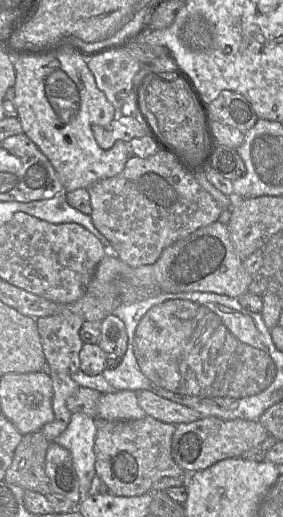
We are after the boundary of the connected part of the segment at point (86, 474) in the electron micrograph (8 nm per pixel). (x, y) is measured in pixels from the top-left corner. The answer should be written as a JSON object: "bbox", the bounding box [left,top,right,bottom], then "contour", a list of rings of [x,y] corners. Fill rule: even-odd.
{"bbox":[55,413,97,501],"contour":[[[73,413],[68,427],[55,443],[69,450],[79,481],[80,501],[89,496],[92,479],[96,474],[94,444],[97,436],[96,420],[84,413]]]}

